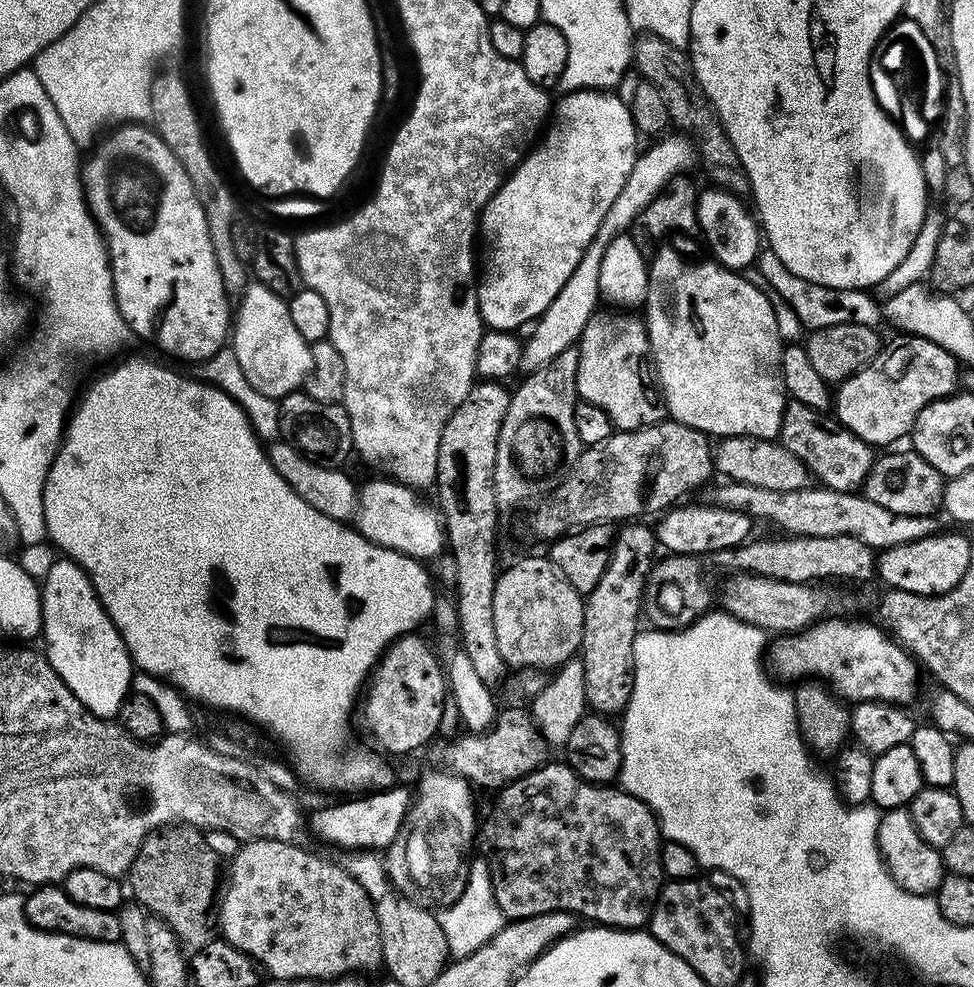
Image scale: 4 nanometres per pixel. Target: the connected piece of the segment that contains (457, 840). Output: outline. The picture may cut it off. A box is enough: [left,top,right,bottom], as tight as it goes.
[383,770,478,910]

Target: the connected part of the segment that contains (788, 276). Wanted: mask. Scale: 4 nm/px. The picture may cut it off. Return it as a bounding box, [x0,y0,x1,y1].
[757,248,876,330]

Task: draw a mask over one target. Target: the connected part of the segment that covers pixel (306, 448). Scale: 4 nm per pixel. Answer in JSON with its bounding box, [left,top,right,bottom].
[278,390,353,468]

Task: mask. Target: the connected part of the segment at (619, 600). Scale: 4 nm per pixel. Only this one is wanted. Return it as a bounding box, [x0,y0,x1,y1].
[578,522,658,718]

